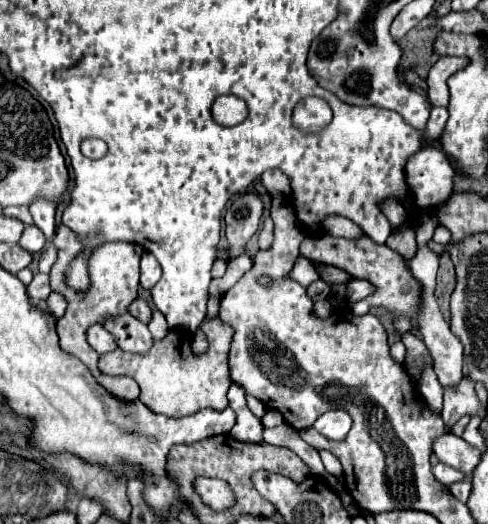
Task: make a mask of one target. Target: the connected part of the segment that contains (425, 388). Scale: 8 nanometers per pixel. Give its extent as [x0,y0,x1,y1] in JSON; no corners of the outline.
[417,365,443,411]

